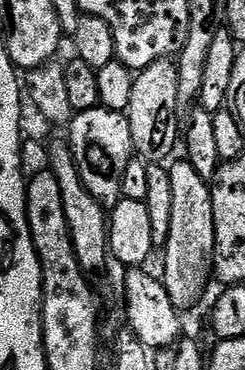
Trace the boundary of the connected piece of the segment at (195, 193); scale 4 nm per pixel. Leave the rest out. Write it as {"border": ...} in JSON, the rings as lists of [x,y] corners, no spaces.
{"border":[[[179,159],[169,167],[172,182],[172,222],[169,239],[163,246],[163,273],[166,287],[175,310],[186,313],[203,299],[214,272],[216,231],[213,227],[213,205],[210,184],[186,159]]]}

